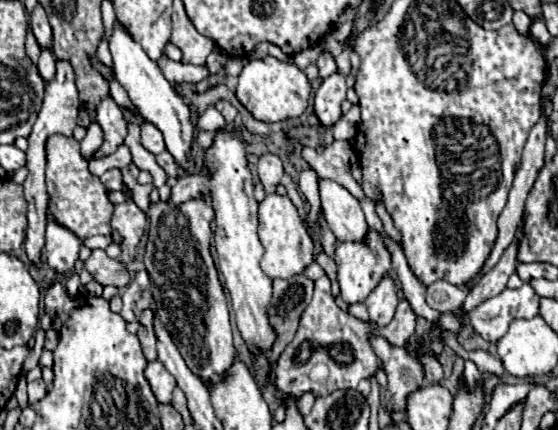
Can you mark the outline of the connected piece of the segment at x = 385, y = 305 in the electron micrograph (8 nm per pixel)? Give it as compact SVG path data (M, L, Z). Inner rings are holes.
M384 277L380 281L380 285L366 297L364 301L366 309L368 309L368 315L370 319L378 325L378 327L384 327L392 321L392 315L398 307L398 297L396 297L396 291L394 291L394 283L390 277Z

